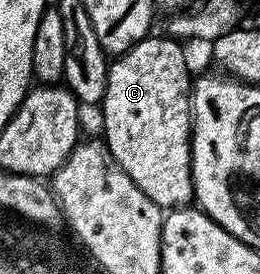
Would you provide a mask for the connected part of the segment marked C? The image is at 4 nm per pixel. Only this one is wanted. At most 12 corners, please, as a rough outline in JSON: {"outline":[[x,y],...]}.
{"outline":[[186,46],[110,64],[103,140],[162,210],[193,195]]}

